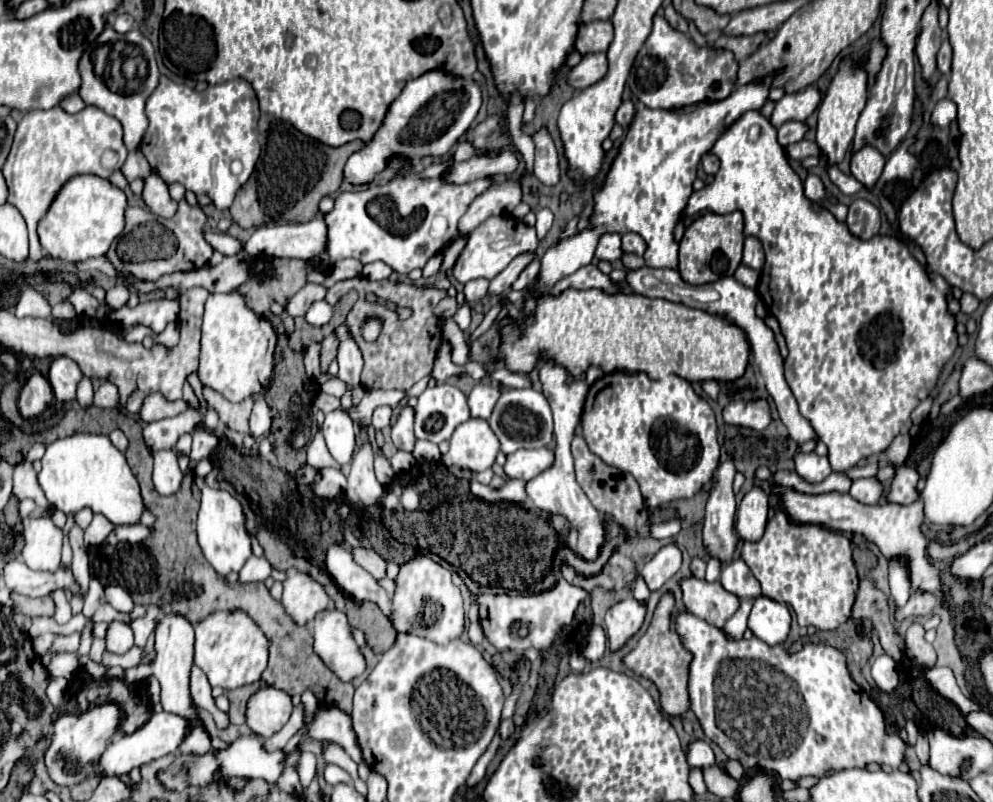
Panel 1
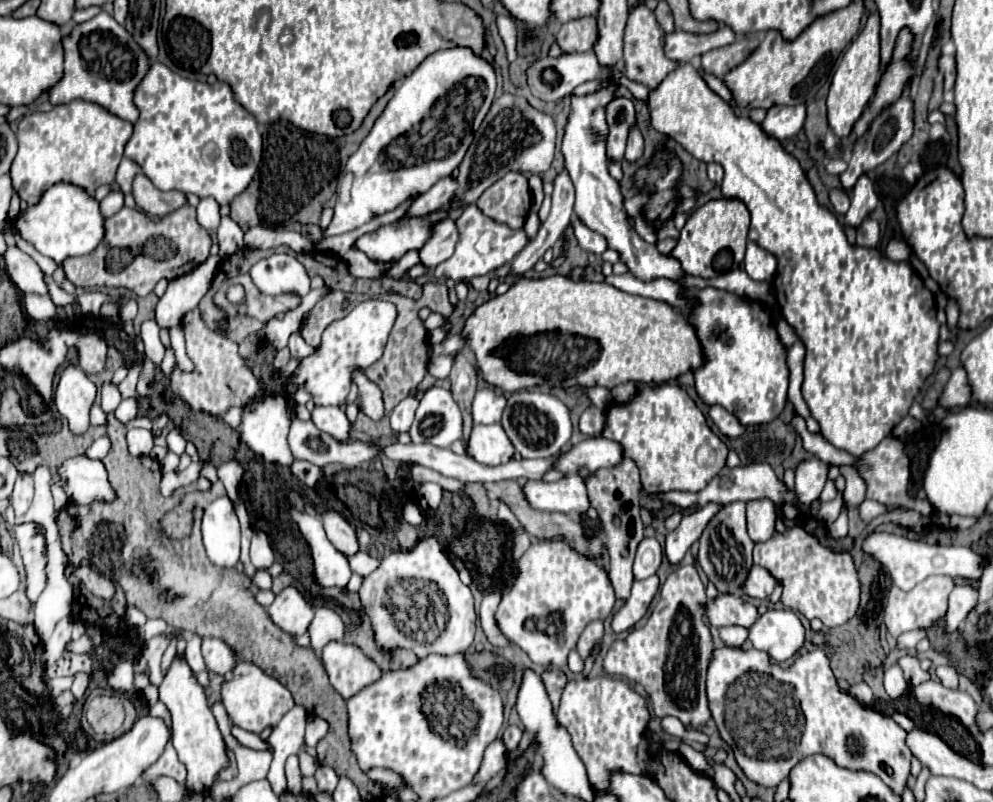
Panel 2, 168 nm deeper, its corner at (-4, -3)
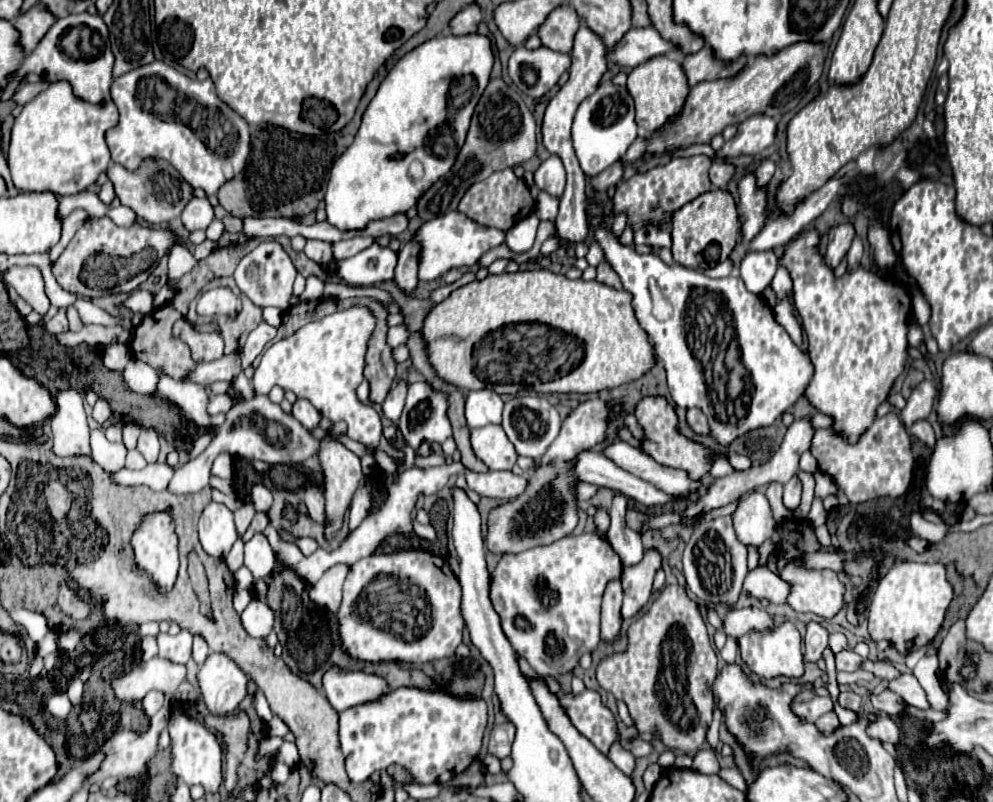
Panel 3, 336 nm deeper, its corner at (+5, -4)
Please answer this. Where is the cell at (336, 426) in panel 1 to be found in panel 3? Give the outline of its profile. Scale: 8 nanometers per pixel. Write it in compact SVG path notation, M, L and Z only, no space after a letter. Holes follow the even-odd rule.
M297 399L293 403L293 409L291 409L291 415L307 429L313 429L319 425L319 411L307 401L307 399Z

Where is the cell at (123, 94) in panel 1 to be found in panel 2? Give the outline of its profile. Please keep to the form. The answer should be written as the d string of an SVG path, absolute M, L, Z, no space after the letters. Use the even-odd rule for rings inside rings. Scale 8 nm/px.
M100 12L84 24L76 24L62 40L66 58L64 58L64 76L50 90L52 104L68 104L72 100L86 100L100 104L108 112L116 114L122 120L138 122L138 108L134 106L134 90L138 82L150 70L152 60L146 58L146 52L130 38L130 32L120 26L108 12Z

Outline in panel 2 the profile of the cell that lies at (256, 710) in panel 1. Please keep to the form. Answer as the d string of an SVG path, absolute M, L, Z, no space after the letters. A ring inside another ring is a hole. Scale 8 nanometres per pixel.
M240 662L232 676L222 684L222 704L234 724L248 732L262 734L266 728L274 730L278 726L282 716L288 710L292 710L294 700L290 690L284 684L280 684L274 676L268 676L250 662Z

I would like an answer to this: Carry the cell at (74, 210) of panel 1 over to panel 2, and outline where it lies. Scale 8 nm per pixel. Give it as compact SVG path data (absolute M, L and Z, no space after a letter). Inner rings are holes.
M60 182L48 188L36 206L28 206L26 212L20 212L18 232L24 240L34 244L40 254L56 262L64 262L66 258L86 256L96 250L98 242L102 242L102 234L106 234L104 222L100 202L92 194L80 186Z

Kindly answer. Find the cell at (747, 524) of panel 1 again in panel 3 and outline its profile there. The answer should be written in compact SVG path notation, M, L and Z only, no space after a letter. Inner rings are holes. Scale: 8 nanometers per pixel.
M751 491L739 499L733 513L733 527L737 539L747 547L759 547L765 539L775 535L775 519L761 491Z

